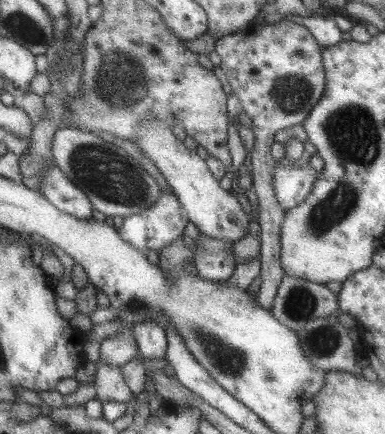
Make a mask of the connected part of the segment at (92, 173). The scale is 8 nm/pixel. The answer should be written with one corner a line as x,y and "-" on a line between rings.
59,127
54,134
52,155
54,162
67,178
87,195
93,209
106,216
141,215
162,194
155,178
145,171
137,158
95,133
78,128

